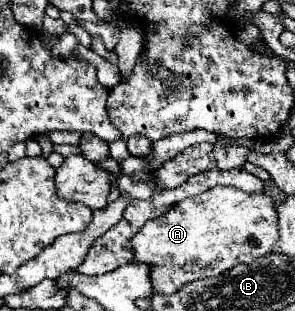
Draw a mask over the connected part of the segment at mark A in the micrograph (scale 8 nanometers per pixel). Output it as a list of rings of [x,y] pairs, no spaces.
[[[211,188],[205,194],[195,196],[193,200],[183,200],[175,204],[167,214],[161,218],[155,218],[147,222],[133,238],[133,250],[135,250],[135,260],[149,264],[151,266],[151,280],[155,286],[155,294],[173,294],[177,292],[183,284],[199,280],[199,278],[209,278],[209,276],[219,276],[221,272],[233,268],[235,264],[249,264],[259,256],[271,254],[273,246],[279,238],[277,232],[277,210],[275,202],[269,194],[247,194],[237,188]]]

